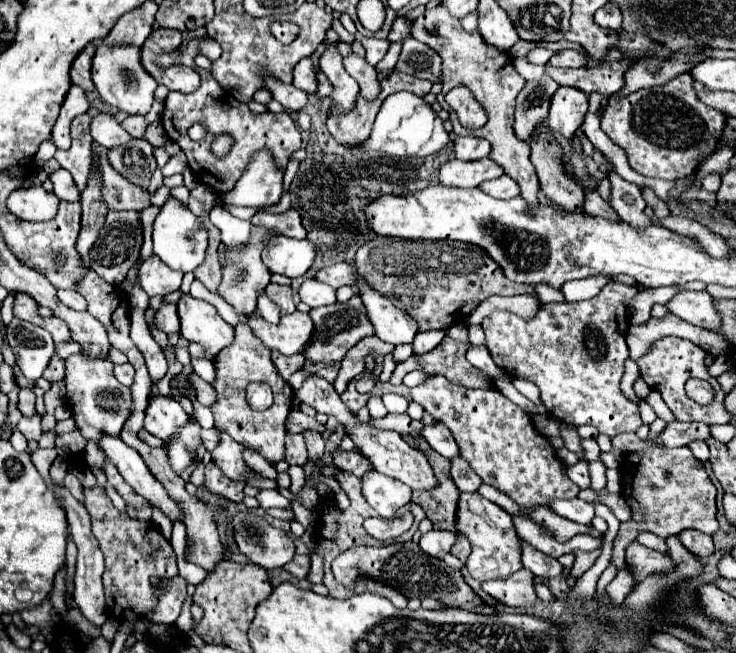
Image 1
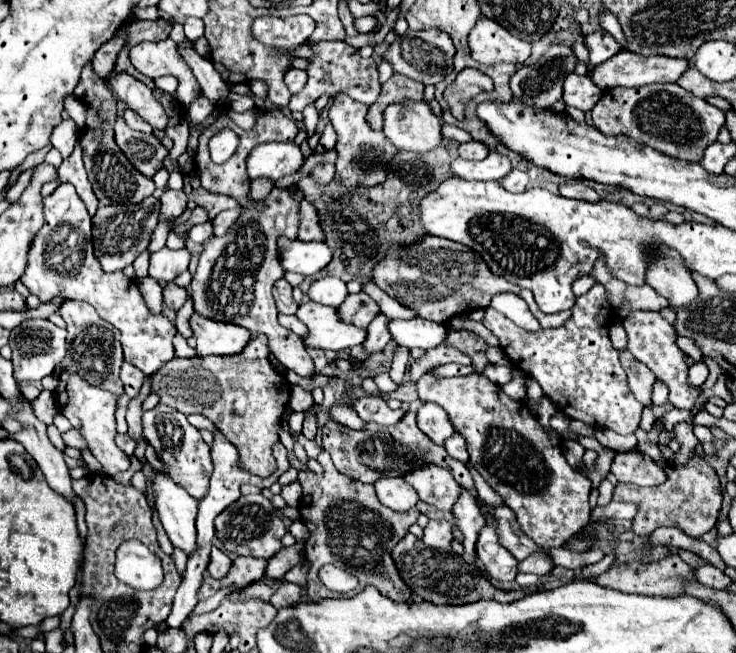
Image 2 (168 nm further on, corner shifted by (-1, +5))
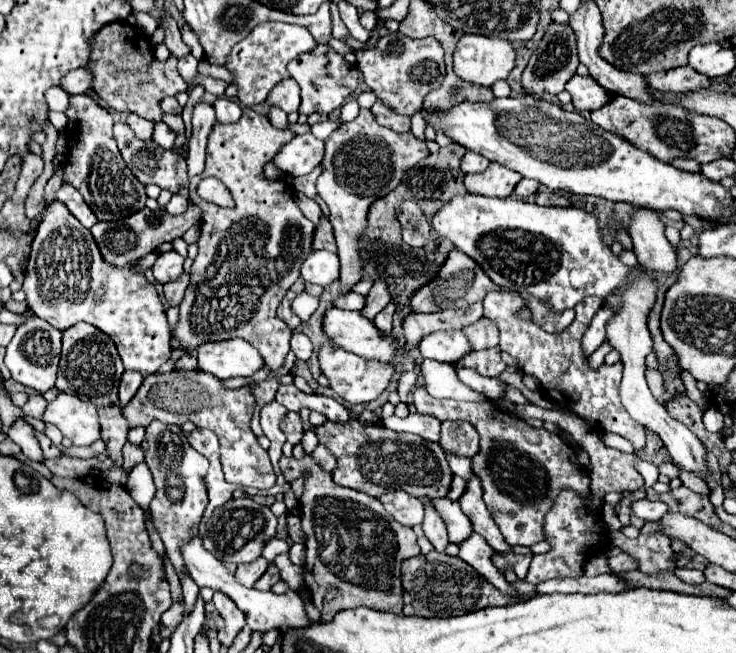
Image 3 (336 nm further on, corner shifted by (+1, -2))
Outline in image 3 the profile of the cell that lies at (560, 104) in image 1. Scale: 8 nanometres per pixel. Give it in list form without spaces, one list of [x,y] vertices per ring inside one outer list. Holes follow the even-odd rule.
[[[574,76],[568,80],[566,90],[572,96],[572,104],[578,112],[592,112],[600,106],[604,106],[610,98],[610,94],[596,82],[592,76]]]

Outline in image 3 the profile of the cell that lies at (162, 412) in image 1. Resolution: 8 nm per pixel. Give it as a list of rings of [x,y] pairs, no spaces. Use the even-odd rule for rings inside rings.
[[[158,420],[146,428],[146,438],[142,446],[146,450],[146,464],[156,484],[156,496],[150,502],[154,526],[160,532],[160,538],[168,550],[168,556],[176,572],[182,572],[186,570],[186,566],[180,556],[180,544],[184,540],[190,540],[194,534],[198,534],[196,526],[200,524],[200,518],[208,504],[206,486],[204,486],[204,476],[208,472],[208,460],[200,456],[188,444],[188,438],[184,436],[180,426],[160,424]]]

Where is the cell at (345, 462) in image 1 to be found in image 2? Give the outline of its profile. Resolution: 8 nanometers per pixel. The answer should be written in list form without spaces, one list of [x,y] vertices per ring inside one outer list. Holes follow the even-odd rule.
[[[408,411],[398,425],[364,425],[364,429],[354,431],[336,421],[328,421],[322,425],[322,449],[330,453],[336,469],[346,477],[352,477],[362,483],[376,483],[382,477],[404,477],[406,473],[424,467],[424,465],[438,465],[452,473],[456,483],[464,489],[472,489],[474,481],[470,471],[464,463],[452,459],[442,445],[430,441],[416,425],[416,413]]]

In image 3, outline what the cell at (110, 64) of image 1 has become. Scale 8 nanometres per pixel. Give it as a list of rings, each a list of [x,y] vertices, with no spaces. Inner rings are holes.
[[[158,120],[158,122],[154,122],[154,132],[152,132],[152,140],[156,142],[156,144],[160,144],[162,148],[170,148],[172,146],[172,142],[174,142],[174,138],[176,138],[176,134],[162,122],[162,120]]]

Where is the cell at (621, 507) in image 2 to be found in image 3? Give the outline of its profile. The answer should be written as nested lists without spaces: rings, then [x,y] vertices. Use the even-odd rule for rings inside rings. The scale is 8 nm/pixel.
[[[644,498],[644,500],[632,502],[630,510],[634,516],[638,516],[642,520],[660,520],[668,512],[668,506],[662,502],[650,502]]]

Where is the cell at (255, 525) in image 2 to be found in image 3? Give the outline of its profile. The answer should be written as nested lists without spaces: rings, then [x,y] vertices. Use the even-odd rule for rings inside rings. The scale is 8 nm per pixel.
[[[252,498],[230,500],[222,508],[216,508],[216,512],[206,524],[206,534],[202,536],[202,542],[204,548],[222,562],[234,562],[234,564],[254,562],[258,556],[262,556],[262,548],[272,538],[276,538],[276,526],[278,520],[268,506],[262,506]]]

